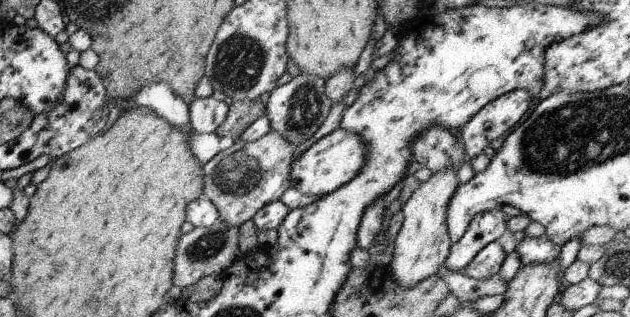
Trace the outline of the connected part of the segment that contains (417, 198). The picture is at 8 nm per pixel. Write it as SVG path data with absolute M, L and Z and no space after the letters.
M452 169L433 173L428 181L422 181L420 187L412 192L401 209L404 219L394 241L390 271L392 279L402 289L410 289L436 275L448 257L452 240L446 225L446 209L459 185L456 175Z

